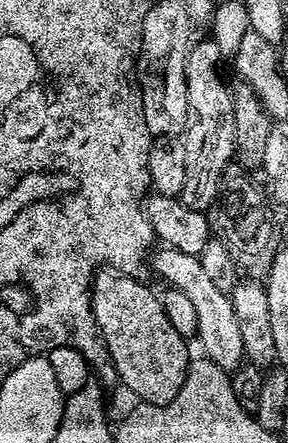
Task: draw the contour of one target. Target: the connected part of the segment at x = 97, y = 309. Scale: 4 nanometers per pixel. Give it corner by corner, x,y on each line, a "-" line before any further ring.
115,271
97,272
91,287
92,310
100,328
108,357
124,384
141,402
165,405
178,395
188,374
189,342
166,319
163,300
135,276

